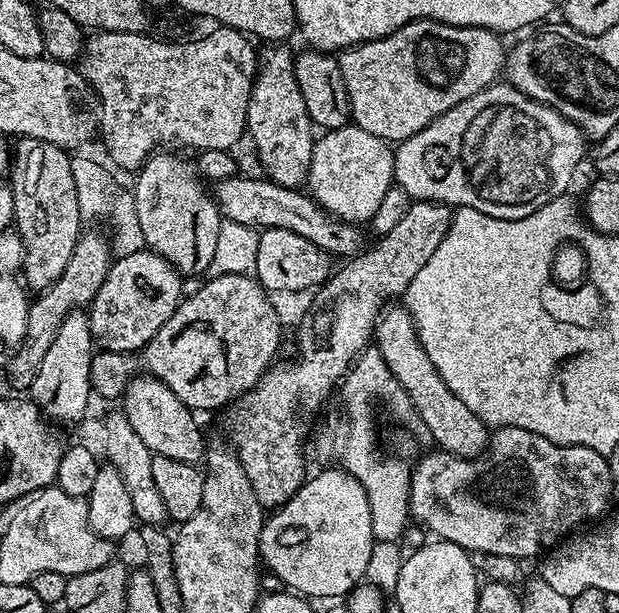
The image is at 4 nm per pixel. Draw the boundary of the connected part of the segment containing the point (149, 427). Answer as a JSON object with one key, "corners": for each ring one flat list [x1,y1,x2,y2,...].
{"corners":[[150,375,132,377,123,390,121,404,121,411,129,419,129,427,137,431,151,454,192,463,204,460,205,436,195,422,196,414,185,403,181,403,181,399,177,399,177,395,173,395,173,391,163,381]]}

